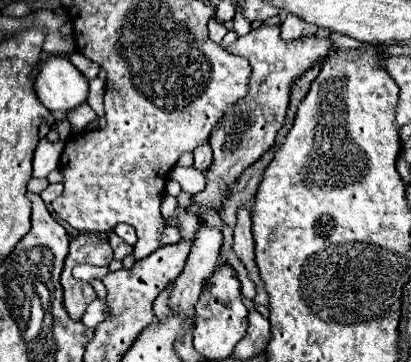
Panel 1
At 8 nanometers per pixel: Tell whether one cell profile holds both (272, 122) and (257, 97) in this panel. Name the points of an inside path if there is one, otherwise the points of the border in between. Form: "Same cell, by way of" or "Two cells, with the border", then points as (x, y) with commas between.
Same cell, by way of (265, 109)

